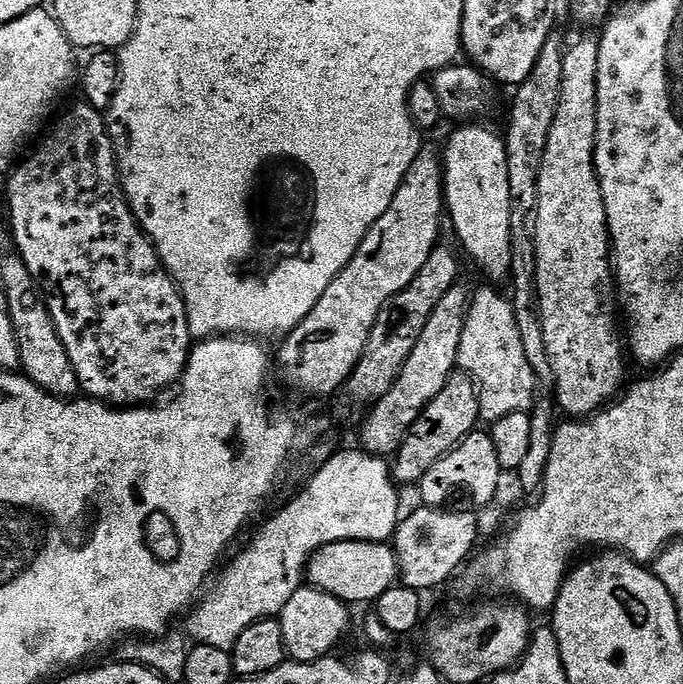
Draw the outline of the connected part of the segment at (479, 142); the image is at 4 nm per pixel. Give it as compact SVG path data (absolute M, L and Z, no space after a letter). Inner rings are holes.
M472 122L460 126L448 140L448 149L442 152L446 212L454 222L455 239L464 243L472 260L492 280L509 279L512 270L512 235L510 234L510 174L506 170L504 136L492 128L479 128Z

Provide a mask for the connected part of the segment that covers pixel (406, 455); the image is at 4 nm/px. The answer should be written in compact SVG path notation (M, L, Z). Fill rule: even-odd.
M464 371L453 372L446 386L442 386L442 394L438 394L438 398L434 398L424 407L424 412L409 430L408 437L394 453L391 471L395 483L400 486L419 485L420 479L430 470L430 466L434 466L434 462L438 462L450 450L459 446L469 434L477 431L481 420L476 381Z

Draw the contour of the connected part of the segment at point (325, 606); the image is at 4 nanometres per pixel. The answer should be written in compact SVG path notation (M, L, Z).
M311 586L299 588L278 615L287 659L297 664L305 664L335 653L340 639L348 632L348 612L349 605L334 594Z

